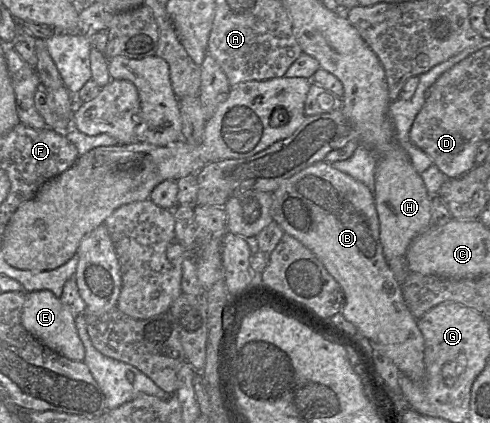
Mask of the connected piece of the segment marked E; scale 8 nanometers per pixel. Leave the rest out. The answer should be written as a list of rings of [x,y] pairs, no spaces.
[[[51,291],[26,293],[21,313],[25,330],[50,350],[73,361],[83,361],[85,351],[75,327],[75,316]]]

